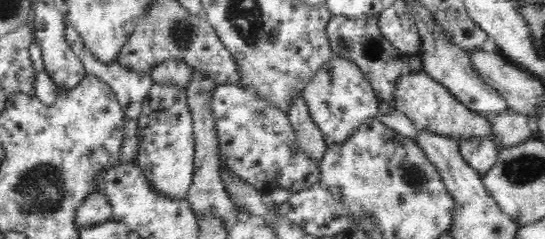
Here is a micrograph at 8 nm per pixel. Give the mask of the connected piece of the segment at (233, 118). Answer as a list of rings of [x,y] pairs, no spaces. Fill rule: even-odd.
[[[218,85],[212,92],[212,111],[216,117],[219,154],[235,174],[257,190],[270,193],[276,188],[291,193],[310,189],[319,182],[317,160],[311,160],[296,144],[288,114],[272,107],[267,100],[236,85]]]

